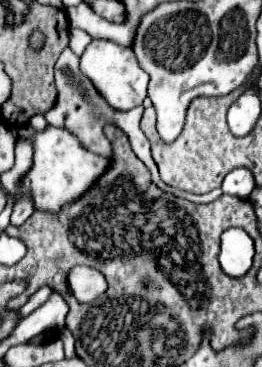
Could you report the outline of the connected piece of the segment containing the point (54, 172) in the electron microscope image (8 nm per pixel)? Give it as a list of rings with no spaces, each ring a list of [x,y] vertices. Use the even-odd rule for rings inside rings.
[[[30,123],[26,127],[18,127],[17,139],[30,139],[34,147],[32,155],[32,167],[24,175],[19,183],[19,193],[16,196],[16,202],[23,196],[30,195],[30,199],[36,203],[36,211],[42,213],[58,213],[62,211],[64,205],[74,203],[100,179],[100,173],[108,169],[108,159],[100,157],[88,149],[82,147],[82,143],[70,135],[70,131],[64,131],[60,127],[48,125],[44,131],[36,131]]]

